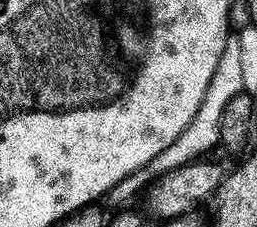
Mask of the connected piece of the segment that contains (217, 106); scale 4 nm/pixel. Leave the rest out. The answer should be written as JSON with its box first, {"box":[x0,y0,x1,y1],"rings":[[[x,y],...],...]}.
{"box":[145,34,241,179],"rings":[[[227,34],[224,52],[221,53],[220,62],[209,82],[208,91],[204,95],[204,101],[197,110],[196,117],[189,123],[188,128],[172,143],[163,153],[158,154],[145,167],[145,174],[152,176],[152,179],[160,177],[162,174],[180,168],[186,163],[190,163],[202,156],[205,156],[217,142],[221,140],[220,116],[224,111],[224,106],[232,97],[241,94],[241,75],[239,73],[239,39],[237,34]]]}

